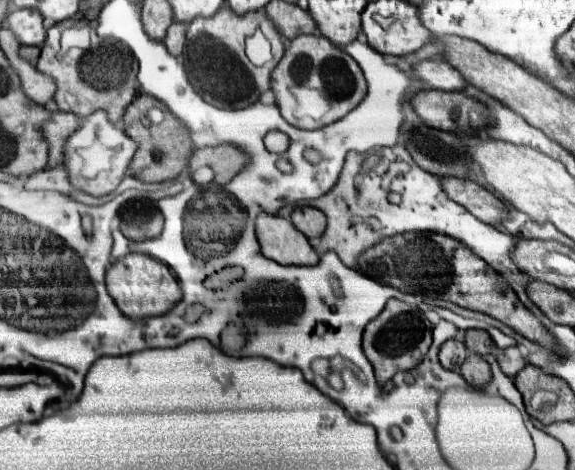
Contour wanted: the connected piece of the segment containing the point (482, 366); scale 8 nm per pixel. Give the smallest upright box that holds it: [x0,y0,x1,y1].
[461,355,491,387]

